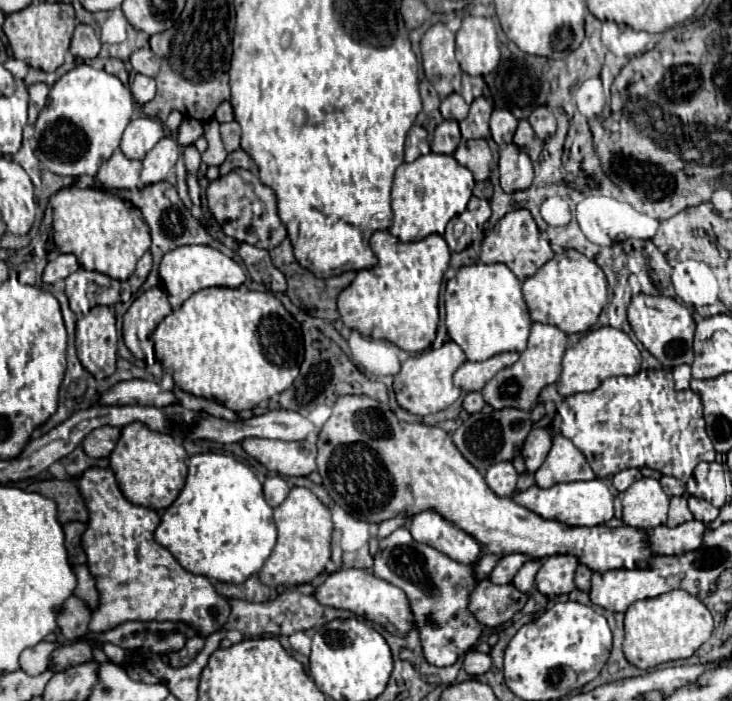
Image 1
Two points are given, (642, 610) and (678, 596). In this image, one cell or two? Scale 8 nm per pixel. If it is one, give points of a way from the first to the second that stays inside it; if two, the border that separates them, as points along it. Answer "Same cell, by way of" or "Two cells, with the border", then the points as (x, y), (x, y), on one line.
Same cell, by way of (667, 609)

